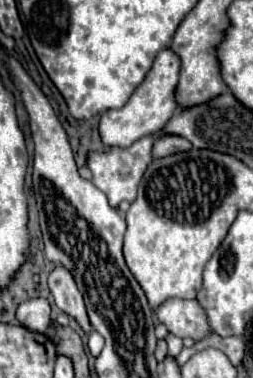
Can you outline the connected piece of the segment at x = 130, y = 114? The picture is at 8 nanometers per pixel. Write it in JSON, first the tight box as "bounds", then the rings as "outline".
{"bounds":[99,48,181,148],"outline":[[[163,48],[157,54],[157,58],[153,62],[153,68],[145,76],[143,84],[131,94],[129,102],[119,110],[107,110],[107,112],[101,114],[99,132],[101,132],[103,144],[127,148],[135,140],[159,132],[163,128],[163,124],[167,124],[167,120],[179,110],[179,104],[175,100],[179,72],[181,72],[181,58],[171,48]]]}

